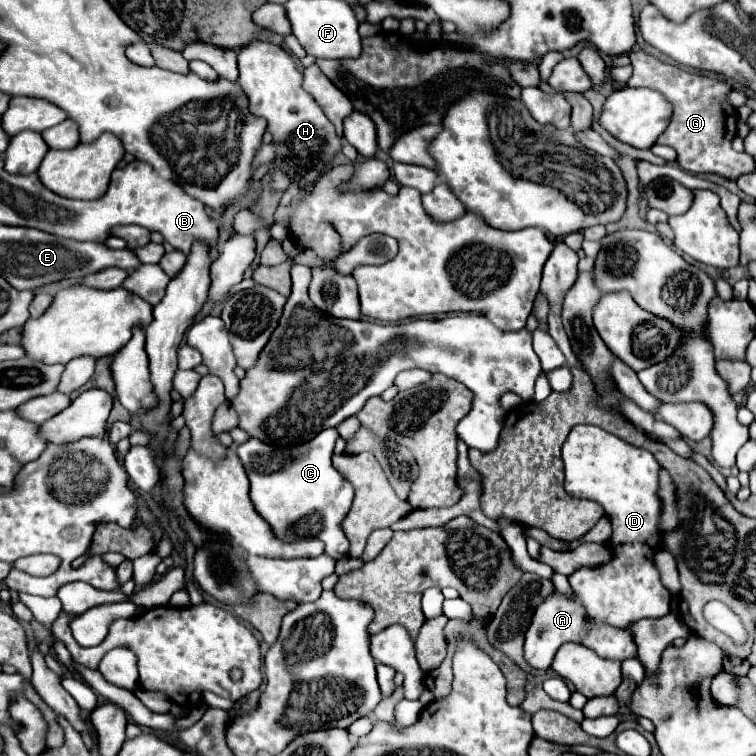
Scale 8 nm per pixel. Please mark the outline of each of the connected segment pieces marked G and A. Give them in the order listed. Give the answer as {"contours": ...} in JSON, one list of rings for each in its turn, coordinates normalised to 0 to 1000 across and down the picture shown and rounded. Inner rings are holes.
{"contours":[[[[851,67],[832,70],[837,99],[829,107],[832,115],[858,115],[872,120],[890,142],[888,160],[882,171],[872,179],[872,192],[885,192],[896,200],[896,216],[901,224],[911,229],[948,229],[962,237],[975,237],[983,229],[999,226],[999,213],[988,202],[972,202],[967,197],[967,184],[972,181],[972,160],[962,160],[959,155],[959,139],[962,139],[962,123],[967,120],[967,112],[909,97],[893,86],[880,86],[869,75],[861,75]]],[[[734,782],[731,787],[718,792],[718,798],[713,798],[713,803],[708,806],[708,813],[702,819],[702,827],[694,835],[694,853],[692,853],[694,874],[708,885],[726,885],[734,861],[745,851],[753,851],[753,848],[755,851],[771,851],[774,856],[782,856],[798,872],[803,869],[803,872],[824,874],[824,872],[835,872],[843,866],[840,848],[835,845],[835,835],[813,832],[798,821],[782,819],[761,784],[755,790],[750,790],[750,787]]]]}

